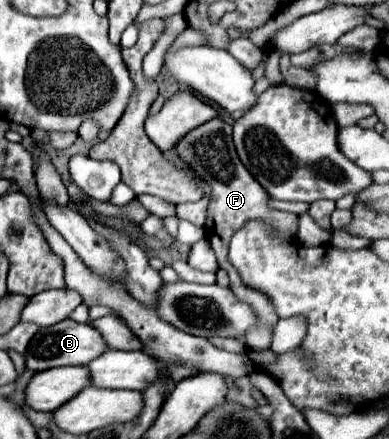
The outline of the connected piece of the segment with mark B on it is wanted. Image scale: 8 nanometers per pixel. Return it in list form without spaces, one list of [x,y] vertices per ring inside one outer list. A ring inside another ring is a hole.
[[[65,319],[51,327],[39,329],[31,339],[27,353],[25,353],[25,367],[29,371],[43,371],[51,367],[63,365],[87,365],[91,359],[99,357],[105,351],[103,337],[87,323],[75,323],[73,319]]]

